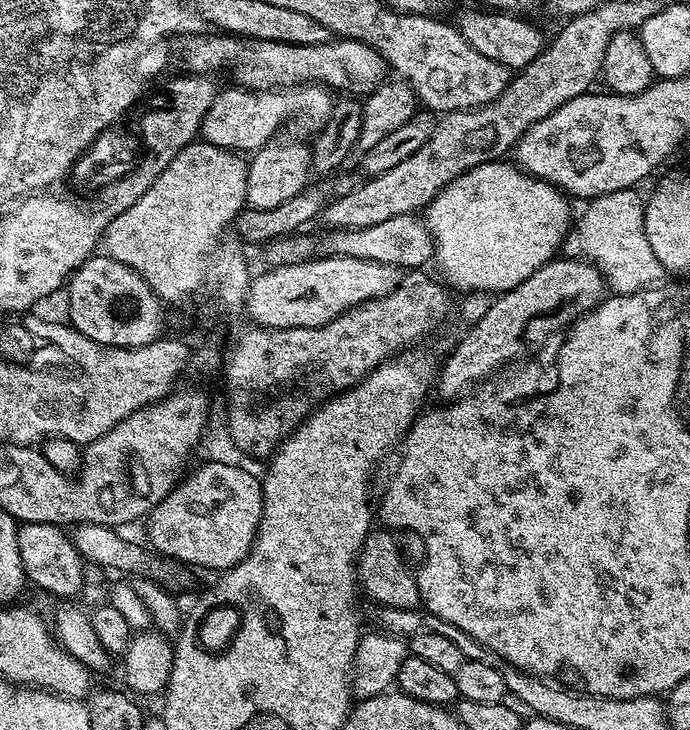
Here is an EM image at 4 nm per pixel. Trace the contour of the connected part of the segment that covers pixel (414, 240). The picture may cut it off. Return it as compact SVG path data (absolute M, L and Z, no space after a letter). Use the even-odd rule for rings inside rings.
M407 212L398 214L398 218L386 218L386 222L377 222L375 226L361 228L334 228L325 231L325 236L318 240L318 248L325 256L345 256L362 258L379 264L393 264L401 270L420 270L424 263L433 259L432 235L428 226L419 215Z

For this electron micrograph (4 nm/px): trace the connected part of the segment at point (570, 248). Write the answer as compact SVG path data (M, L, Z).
M636 188L626 190L614 190L614 194L602 194L595 200L587 201L583 205L584 213L579 213L574 227L569 231L567 240L564 241L563 251L569 257L584 260L587 264L593 264L603 276L605 285L615 295L629 296L640 292L644 288L651 288L665 279L666 273L662 262L658 262L654 255L654 249L650 247L650 238L646 238L646 226L644 225L645 197L639 196Z

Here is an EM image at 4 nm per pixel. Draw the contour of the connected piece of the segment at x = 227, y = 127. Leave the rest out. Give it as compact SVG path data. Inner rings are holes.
M296 84L290 88L262 92L231 87L217 93L203 118L200 136L207 144L236 152L253 152L269 143L284 122L298 120L311 130L318 130L328 121L334 103L331 91L325 85Z

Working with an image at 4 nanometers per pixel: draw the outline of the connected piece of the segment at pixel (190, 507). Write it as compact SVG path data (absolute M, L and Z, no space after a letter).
M212 460L187 476L188 473L172 489L171 494L153 512L148 513L147 543L161 556L170 556L193 569L213 568L216 574L223 574L252 553L252 544L256 541L262 518L264 485L259 475L255 476L236 464L223 464L220 460Z

